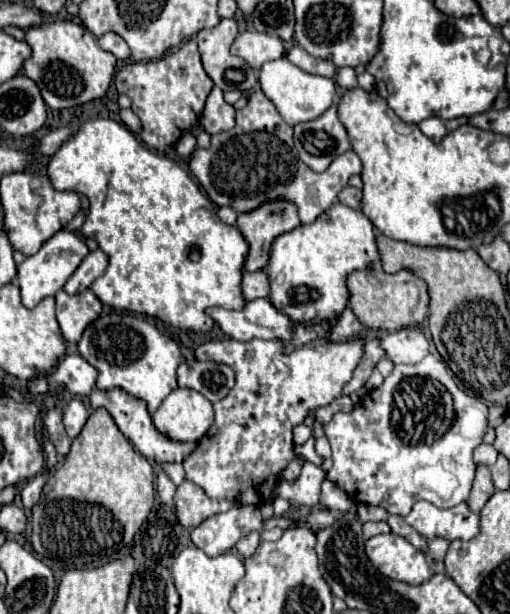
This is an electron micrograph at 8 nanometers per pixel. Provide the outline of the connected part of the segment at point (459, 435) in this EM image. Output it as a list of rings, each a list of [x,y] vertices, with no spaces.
[[[429,353],[423,361],[419,361],[415,365],[395,365],[393,373],[389,377],[385,377],[385,381],[383,381],[383,385],[379,389],[373,389],[351,413],[337,413],[325,425],[325,435],[327,435],[327,439],[331,443],[331,451],[333,451],[333,467],[327,471],[327,479],[333,481],[339,489],[343,489],[355,501],[383,507],[391,515],[401,515],[401,517],[407,515],[417,501],[429,501],[429,503],[433,503],[433,505],[437,505],[441,509],[449,509],[449,507],[455,507],[455,505],[463,503],[469,497],[469,491],[471,491],[471,485],[473,485],[473,477],[475,477],[473,449],[483,441],[485,431],[487,431],[487,407],[485,407],[485,403],[479,397],[475,397],[475,395],[463,393],[455,385],[455,381],[451,379],[447,365],[441,359],[437,359],[437,357],[433,357]]]

